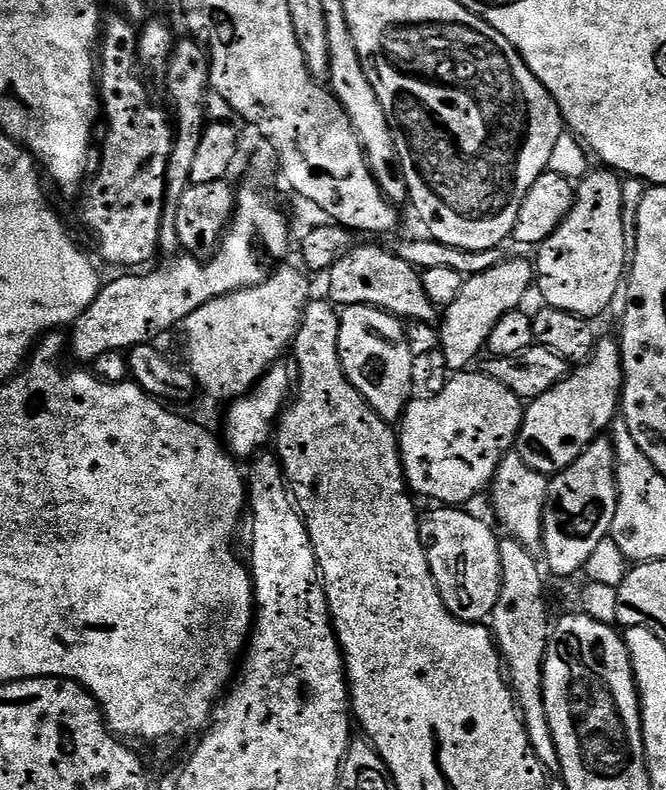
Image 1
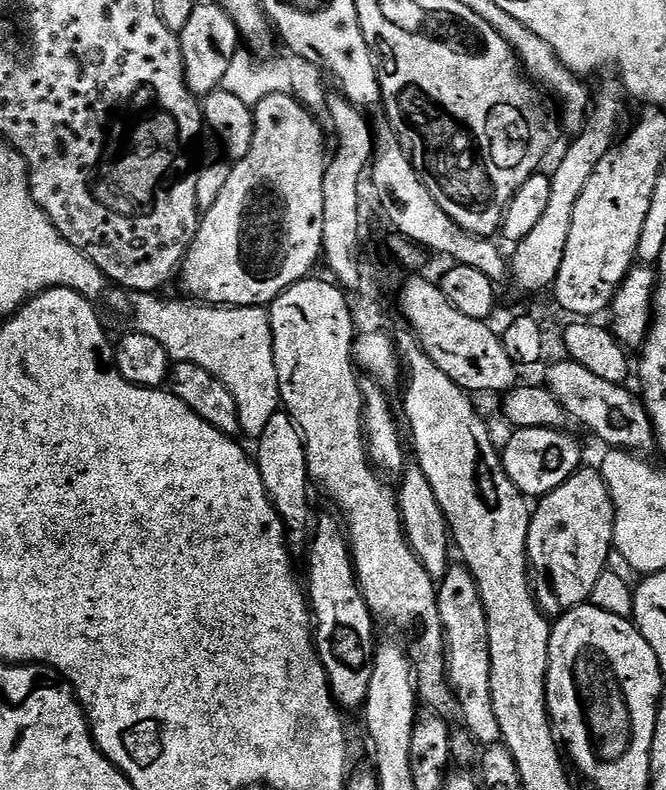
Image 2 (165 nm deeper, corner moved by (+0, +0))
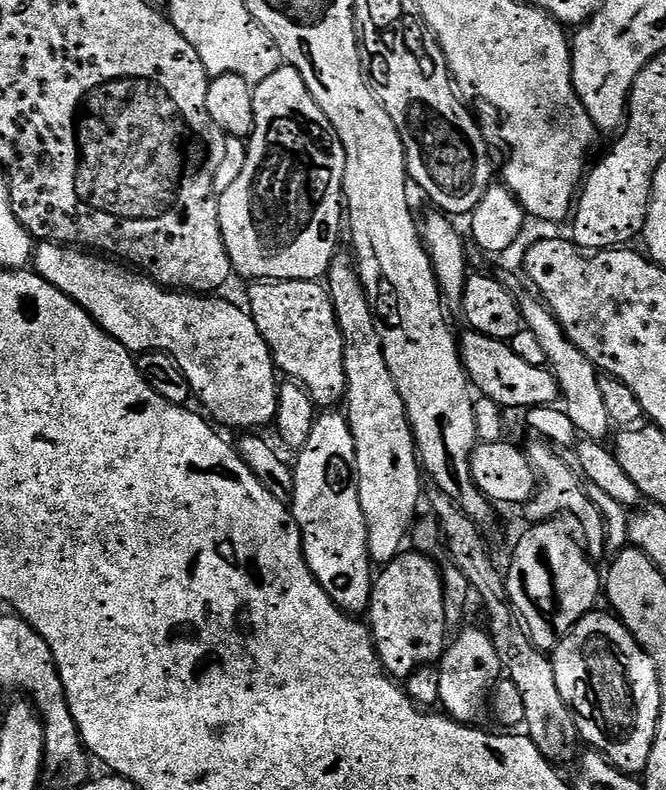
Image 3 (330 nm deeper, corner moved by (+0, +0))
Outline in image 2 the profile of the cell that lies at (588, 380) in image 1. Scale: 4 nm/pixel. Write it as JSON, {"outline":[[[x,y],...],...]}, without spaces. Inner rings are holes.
{"outline":[[[518,428],[513,431],[510,444],[502,452],[502,459],[510,482],[514,482],[514,486],[518,486],[518,490],[524,497],[543,498],[547,496],[548,493],[568,481],[581,467],[580,444],[570,433],[571,431],[558,428]]]}

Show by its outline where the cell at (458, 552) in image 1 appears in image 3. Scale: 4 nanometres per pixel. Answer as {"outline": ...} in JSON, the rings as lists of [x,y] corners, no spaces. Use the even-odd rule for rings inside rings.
{"outline":[[[461,629],[459,636],[449,643],[441,656],[439,667],[439,698],[441,709],[445,715],[460,724],[477,725],[484,716],[487,717],[489,702],[494,685],[502,678],[503,668],[498,658],[492,637],[485,629]]]}

